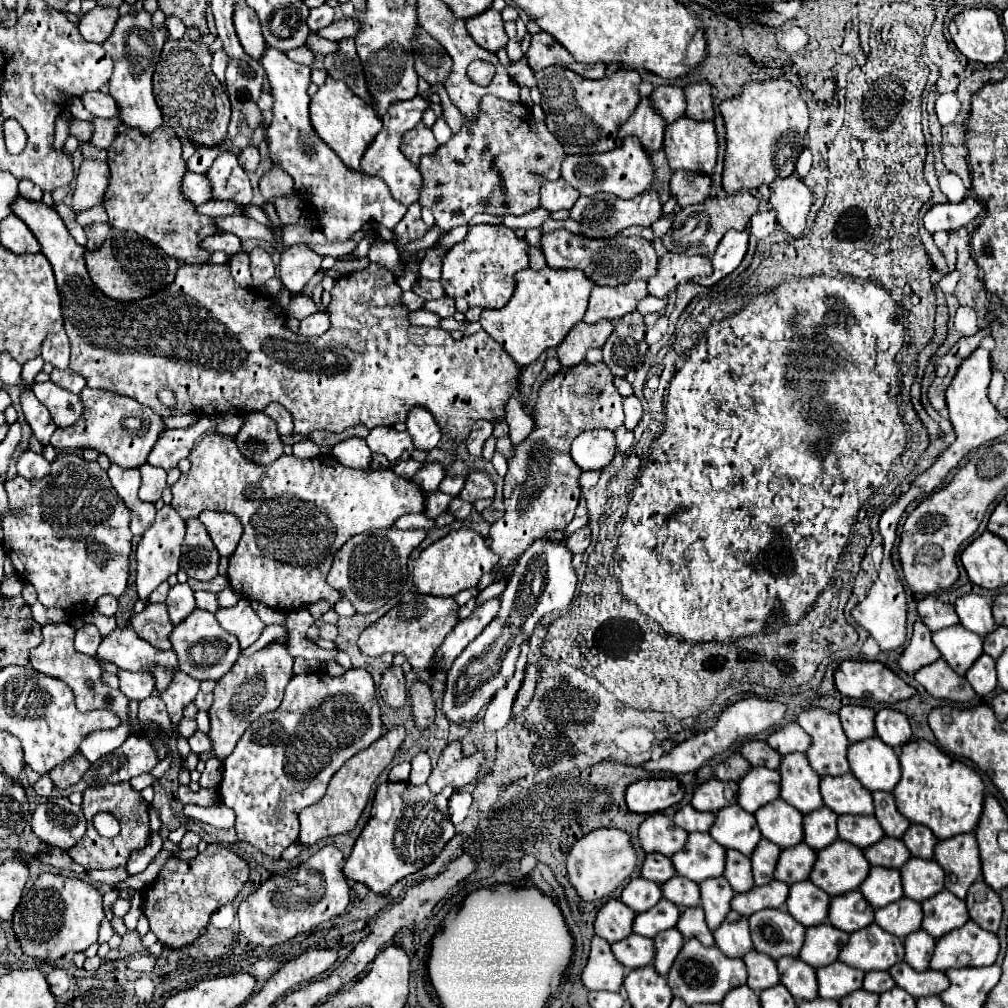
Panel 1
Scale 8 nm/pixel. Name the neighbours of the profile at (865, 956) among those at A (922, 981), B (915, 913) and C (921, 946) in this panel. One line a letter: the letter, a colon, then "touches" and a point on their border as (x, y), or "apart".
A: touches (894, 963)
B: touches (888, 931)
C: touches (904, 950)

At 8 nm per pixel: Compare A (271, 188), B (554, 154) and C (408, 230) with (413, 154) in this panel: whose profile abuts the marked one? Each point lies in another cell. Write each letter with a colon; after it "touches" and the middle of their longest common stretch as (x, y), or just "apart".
A: apart
B: touches (427, 154)
C: apart

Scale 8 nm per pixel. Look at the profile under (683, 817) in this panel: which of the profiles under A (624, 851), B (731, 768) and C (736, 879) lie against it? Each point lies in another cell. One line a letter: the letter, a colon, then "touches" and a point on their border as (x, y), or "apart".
A: apart
B: apart
C: apart

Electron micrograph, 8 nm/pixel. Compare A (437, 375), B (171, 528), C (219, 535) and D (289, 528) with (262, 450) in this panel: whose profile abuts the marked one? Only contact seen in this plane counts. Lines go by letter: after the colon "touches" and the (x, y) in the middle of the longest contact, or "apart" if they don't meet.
A: touches (252, 411)
B: apart
C: apart
D: touches (251, 461)

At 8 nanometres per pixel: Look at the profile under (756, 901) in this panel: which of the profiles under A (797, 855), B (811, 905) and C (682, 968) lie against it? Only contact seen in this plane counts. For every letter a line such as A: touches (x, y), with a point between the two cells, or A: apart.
A: touches (781, 881)
B: touches (787, 896)
C: apart

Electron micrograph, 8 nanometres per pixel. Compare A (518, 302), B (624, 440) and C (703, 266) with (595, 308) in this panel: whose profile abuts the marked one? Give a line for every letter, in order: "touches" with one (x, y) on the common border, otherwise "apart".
A: touches (587, 302)
B: apart
C: touches (646, 288)

